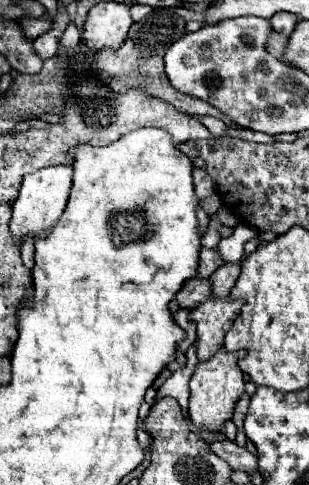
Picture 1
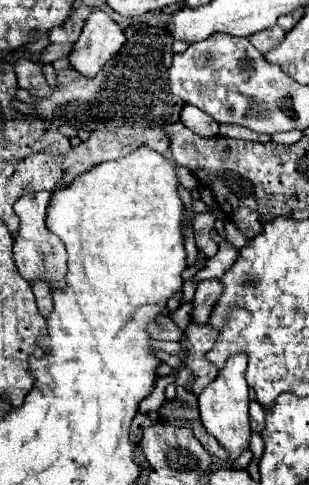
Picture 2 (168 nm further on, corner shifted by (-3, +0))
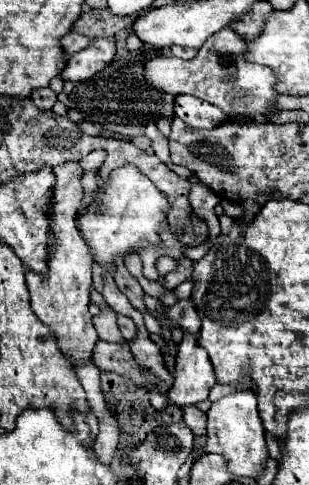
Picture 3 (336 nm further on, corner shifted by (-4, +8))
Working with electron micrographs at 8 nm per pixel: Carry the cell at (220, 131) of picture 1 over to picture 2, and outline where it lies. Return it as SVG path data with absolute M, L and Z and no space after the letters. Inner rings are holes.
M185 104L181 110L181 122L199 136L209 138L209 136L217 136L217 132L219 132L219 124L209 114L205 114L203 110L189 106L189 104Z

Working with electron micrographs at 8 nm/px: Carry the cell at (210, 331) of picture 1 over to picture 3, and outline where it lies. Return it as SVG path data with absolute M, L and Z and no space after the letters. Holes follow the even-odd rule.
M186 332L178 344L176 380L168 400L176 406L198 404L208 398L210 388L216 384L214 366L204 348L198 346L198 336Z

